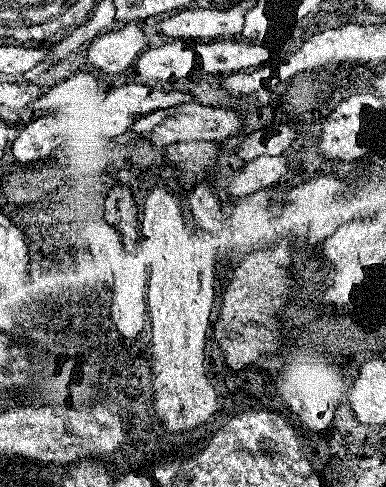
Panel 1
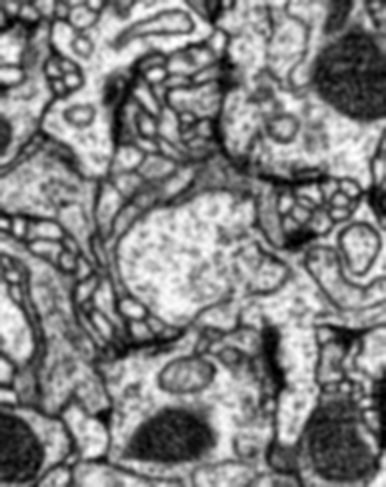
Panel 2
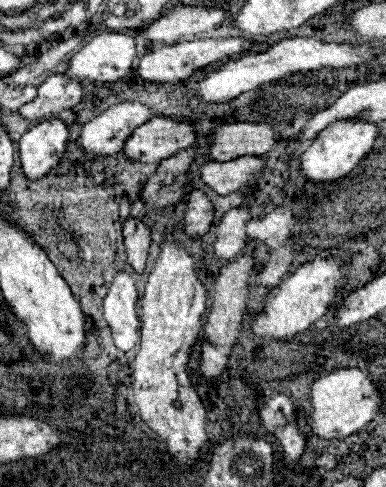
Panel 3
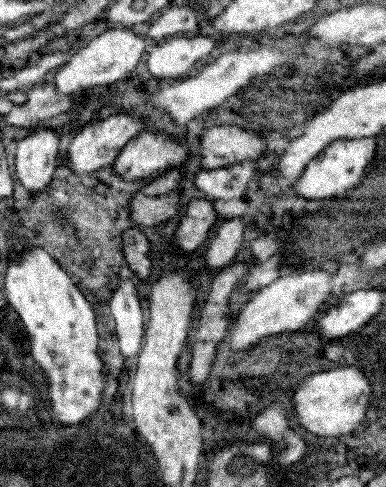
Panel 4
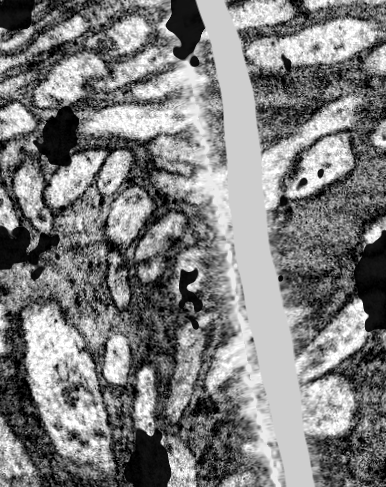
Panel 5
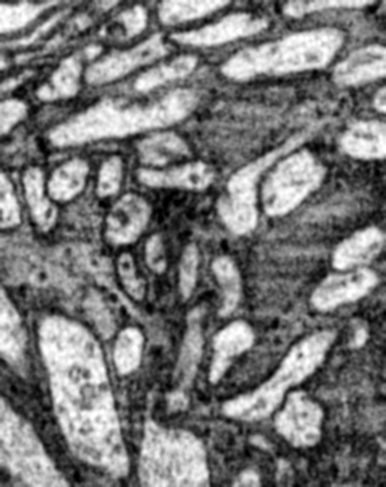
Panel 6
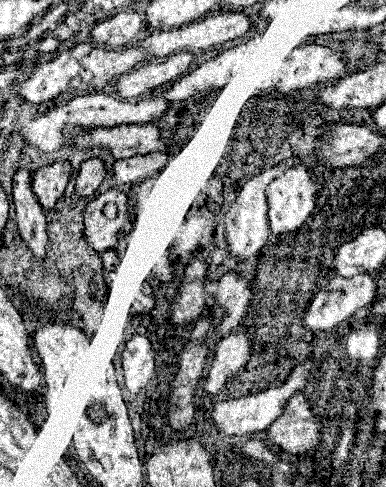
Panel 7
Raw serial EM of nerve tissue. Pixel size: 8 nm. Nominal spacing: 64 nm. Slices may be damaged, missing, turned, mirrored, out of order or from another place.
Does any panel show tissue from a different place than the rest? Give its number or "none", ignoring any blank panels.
2

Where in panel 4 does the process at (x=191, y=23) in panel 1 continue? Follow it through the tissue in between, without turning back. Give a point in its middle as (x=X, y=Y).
(x=175, y=19)

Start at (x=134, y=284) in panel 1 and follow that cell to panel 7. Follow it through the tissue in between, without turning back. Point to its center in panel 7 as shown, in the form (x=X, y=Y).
(x=139, y=359)

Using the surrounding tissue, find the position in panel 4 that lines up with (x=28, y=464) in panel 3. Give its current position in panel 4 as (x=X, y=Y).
(x=24, y=469)

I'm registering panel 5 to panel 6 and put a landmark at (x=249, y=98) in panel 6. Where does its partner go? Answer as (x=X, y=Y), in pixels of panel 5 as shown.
(x=264, y=88)

